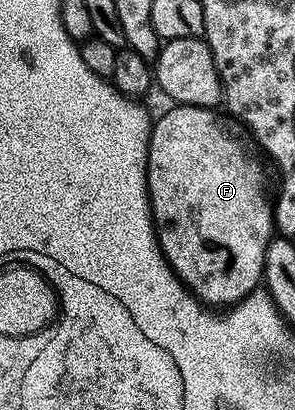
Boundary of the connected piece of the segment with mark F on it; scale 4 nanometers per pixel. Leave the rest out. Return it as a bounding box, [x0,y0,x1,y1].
[147,104,276,308]

